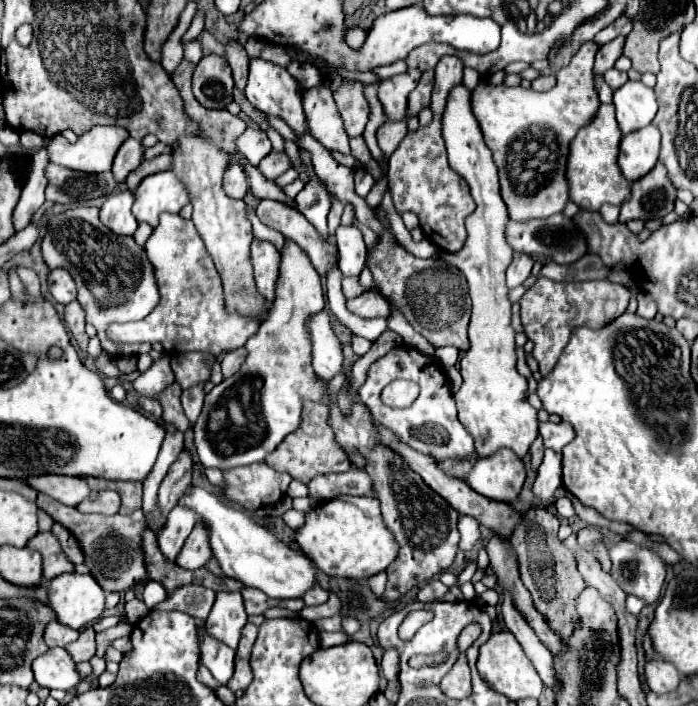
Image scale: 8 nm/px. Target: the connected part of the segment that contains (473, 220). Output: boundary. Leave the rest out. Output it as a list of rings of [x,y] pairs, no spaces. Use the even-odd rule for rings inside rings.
[[[465,86],[455,88],[447,100],[443,116],[443,138],[447,144],[451,168],[465,178],[477,210],[467,218],[467,240],[459,252],[441,252],[439,257],[457,266],[469,284],[473,314],[469,324],[471,348],[461,358],[463,384],[453,394],[459,420],[475,440],[479,456],[489,456],[499,448],[511,448],[523,458],[531,442],[539,436],[537,410],[527,400],[527,380],[517,372],[515,362],[515,332],[511,328],[511,300],[505,286],[505,272],[513,260],[513,248],[507,242],[507,208],[499,194],[499,178],[493,154],[487,148],[479,122],[471,110],[471,92]]]

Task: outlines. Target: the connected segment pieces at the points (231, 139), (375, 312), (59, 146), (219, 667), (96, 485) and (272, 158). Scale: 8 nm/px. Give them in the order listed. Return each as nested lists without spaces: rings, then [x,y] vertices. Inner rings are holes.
[[[187,60],[181,62],[181,66],[173,74],[173,82],[177,90],[183,96],[185,112],[191,114],[191,120],[199,122],[201,136],[181,136],[179,150],[173,152],[173,172],[191,188],[191,204],[193,204],[193,224],[203,238],[219,274],[225,286],[227,296],[227,308],[239,310],[247,316],[263,318],[269,304],[263,300],[251,280],[251,262],[249,262],[249,246],[253,242],[251,234],[251,222],[245,218],[245,202],[229,198],[221,188],[221,176],[227,168],[227,156],[223,152],[235,152],[235,140],[241,136],[247,128],[247,124],[239,118],[229,114],[227,110],[209,110],[203,108],[193,92],[191,92],[191,76],[193,76],[193,64]]]
[[[369,290],[359,298],[347,300],[347,308],[361,318],[389,318],[391,314],[389,302],[383,296],[379,296],[375,290]]]
[[[95,126],[91,132],[79,136],[75,144],[69,144],[61,134],[57,134],[47,146],[47,152],[53,164],[87,174],[101,174],[111,170],[113,158],[127,138],[129,136],[123,128]]]
[[[201,626],[197,632],[203,636],[201,638],[201,662],[209,668],[209,672],[219,684],[227,684],[233,678],[235,652],[227,648],[225,644],[219,644],[217,640],[211,640],[211,636],[207,636],[207,632],[201,630]]]
[[[87,476],[87,482],[93,490],[115,490],[121,496],[121,514],[129,516],[135,510],[141,508],[141,494],[143,494],[143,484],[141,482],[111,482],[111,480],[95,480]]]
[[[267,154],[261,162],[259,162],[259,172],[267,178],[267,180],[275,180],[277,176],[281,176],[285,170],[291,168],[291,162],[285,154]]]

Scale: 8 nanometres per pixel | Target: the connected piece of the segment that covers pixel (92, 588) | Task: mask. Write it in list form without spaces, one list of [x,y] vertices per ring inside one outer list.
[[[63,574],[49,582],[49,606],[69,628],[83,628],[103,616],[105,590],[91,574]]]

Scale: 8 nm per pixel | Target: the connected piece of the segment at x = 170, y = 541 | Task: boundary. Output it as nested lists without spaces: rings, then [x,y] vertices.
[[[179,506],[171,510],[171,516],[167,518],[165,526],[157,534],[159,548],[167,562],[175,562],[187,536],[191,534],[193,526],[195,526],[195,516],[191,516],[191,512],[183,512],[183,508],[179,508]]]

